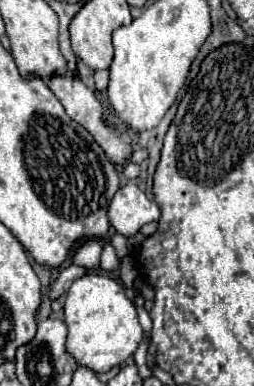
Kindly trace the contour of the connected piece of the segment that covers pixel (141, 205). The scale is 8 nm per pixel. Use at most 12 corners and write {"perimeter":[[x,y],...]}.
{"perimeter":[[133,181],[109,205],[109,223],[133,237],[159,221],[157,203]]}

